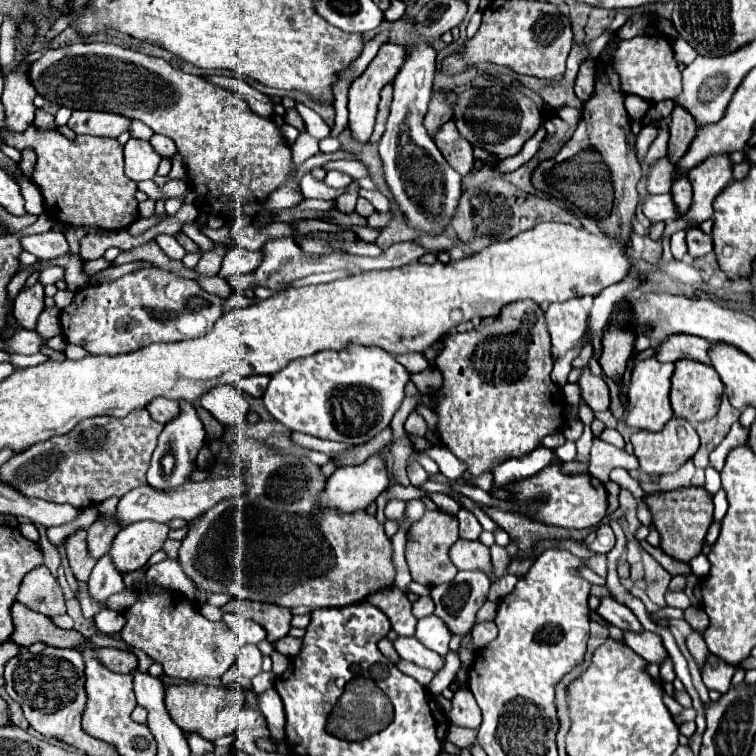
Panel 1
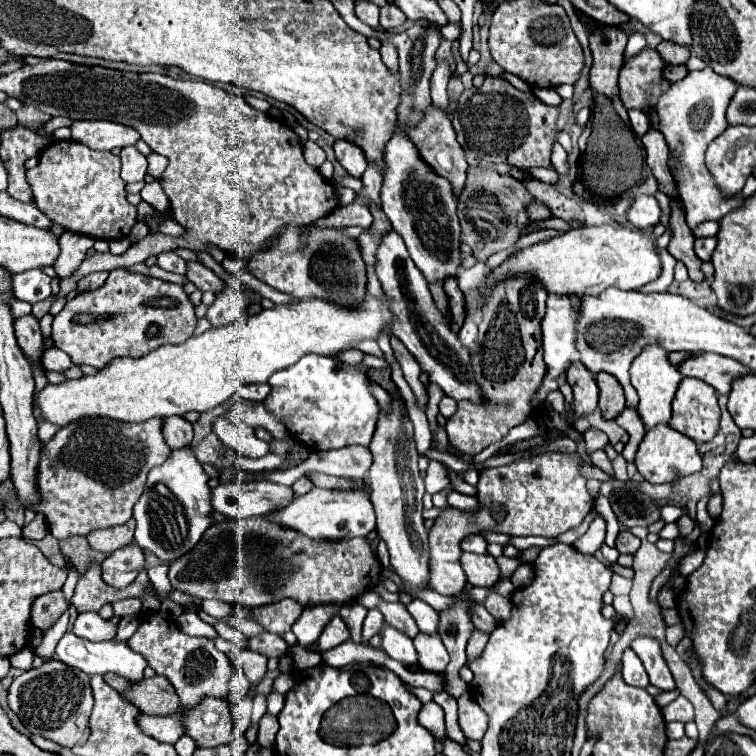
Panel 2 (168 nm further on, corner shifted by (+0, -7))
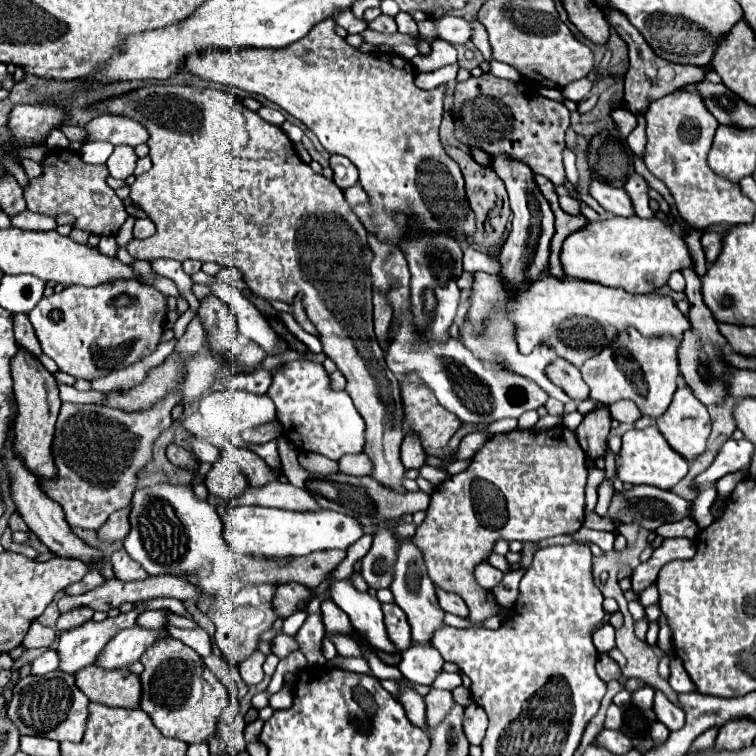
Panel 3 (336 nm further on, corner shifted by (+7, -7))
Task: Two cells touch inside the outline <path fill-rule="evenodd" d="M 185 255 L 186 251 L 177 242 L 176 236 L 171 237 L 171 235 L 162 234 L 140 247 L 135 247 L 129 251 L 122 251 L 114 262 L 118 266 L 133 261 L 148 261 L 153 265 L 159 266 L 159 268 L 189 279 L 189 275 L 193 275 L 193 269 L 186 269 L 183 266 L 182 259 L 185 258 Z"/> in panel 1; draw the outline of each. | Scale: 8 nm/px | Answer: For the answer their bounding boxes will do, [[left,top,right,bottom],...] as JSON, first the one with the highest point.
[[154,235,186,261],[114,240,193,279]]

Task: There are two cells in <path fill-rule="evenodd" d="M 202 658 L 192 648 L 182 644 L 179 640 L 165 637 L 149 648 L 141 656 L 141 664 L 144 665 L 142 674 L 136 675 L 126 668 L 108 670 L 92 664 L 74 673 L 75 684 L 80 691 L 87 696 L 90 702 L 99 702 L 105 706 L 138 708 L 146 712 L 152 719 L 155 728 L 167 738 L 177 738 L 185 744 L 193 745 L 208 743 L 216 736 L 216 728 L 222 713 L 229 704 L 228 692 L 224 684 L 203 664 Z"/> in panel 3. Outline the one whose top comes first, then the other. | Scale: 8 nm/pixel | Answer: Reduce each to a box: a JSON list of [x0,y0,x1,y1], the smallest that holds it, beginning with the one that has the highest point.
[[139,637,229,745],[73,664,140,708]]

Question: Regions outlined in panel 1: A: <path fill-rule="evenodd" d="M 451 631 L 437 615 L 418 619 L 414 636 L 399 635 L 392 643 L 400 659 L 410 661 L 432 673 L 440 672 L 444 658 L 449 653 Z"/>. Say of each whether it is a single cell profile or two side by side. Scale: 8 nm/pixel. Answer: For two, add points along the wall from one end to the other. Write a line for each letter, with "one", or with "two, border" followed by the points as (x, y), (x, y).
A: two, border (414, 635), (420, 642), (443, 658)

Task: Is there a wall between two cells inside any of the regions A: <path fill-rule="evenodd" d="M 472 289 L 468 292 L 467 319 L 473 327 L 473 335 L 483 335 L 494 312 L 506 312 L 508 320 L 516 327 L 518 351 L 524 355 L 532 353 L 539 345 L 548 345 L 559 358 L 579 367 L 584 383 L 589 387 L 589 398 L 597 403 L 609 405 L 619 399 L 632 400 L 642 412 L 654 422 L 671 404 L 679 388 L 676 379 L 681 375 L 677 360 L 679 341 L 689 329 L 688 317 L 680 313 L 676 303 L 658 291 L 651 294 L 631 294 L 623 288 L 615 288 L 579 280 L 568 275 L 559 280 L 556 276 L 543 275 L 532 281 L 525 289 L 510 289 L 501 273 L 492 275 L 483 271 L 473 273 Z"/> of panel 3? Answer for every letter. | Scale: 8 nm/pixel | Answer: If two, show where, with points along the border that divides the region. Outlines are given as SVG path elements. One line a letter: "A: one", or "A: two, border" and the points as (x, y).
A: two, border (678, 341), (671, 335), (647, 336), (634, 326), (626, 326), (580, 367)

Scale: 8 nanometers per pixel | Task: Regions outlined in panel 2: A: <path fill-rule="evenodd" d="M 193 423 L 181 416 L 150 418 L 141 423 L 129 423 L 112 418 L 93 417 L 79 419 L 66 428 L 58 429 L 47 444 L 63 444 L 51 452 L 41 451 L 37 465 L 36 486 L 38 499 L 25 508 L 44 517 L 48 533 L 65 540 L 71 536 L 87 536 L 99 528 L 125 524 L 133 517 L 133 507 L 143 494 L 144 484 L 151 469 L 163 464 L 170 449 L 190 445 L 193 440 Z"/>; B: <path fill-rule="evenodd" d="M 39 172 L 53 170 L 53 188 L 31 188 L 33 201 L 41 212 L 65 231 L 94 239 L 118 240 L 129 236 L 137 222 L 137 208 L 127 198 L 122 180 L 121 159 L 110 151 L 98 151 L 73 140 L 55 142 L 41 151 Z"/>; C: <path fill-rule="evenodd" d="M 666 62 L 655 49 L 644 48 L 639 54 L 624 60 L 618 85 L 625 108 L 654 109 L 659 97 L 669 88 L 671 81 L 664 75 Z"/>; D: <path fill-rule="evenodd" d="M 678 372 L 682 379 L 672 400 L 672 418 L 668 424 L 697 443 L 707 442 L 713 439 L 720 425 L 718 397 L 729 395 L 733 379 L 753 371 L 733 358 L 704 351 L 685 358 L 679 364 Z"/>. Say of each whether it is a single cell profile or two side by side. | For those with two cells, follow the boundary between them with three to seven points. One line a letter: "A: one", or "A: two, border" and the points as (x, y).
A: two, border (161, 417), (161, 432), (164, 441), (170, 448)
B: one
C: one
D: two, border (682, 377), (692, 376), (702, 379), (719, 395)

